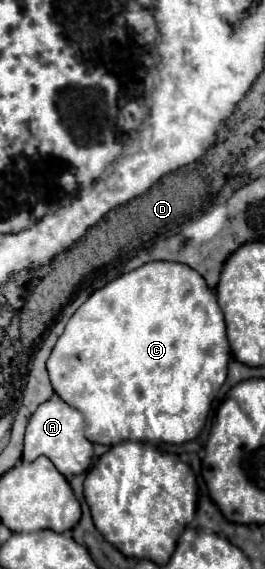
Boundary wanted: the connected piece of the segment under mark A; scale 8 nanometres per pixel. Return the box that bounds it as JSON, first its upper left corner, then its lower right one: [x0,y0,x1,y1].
[23,394,93,478]

